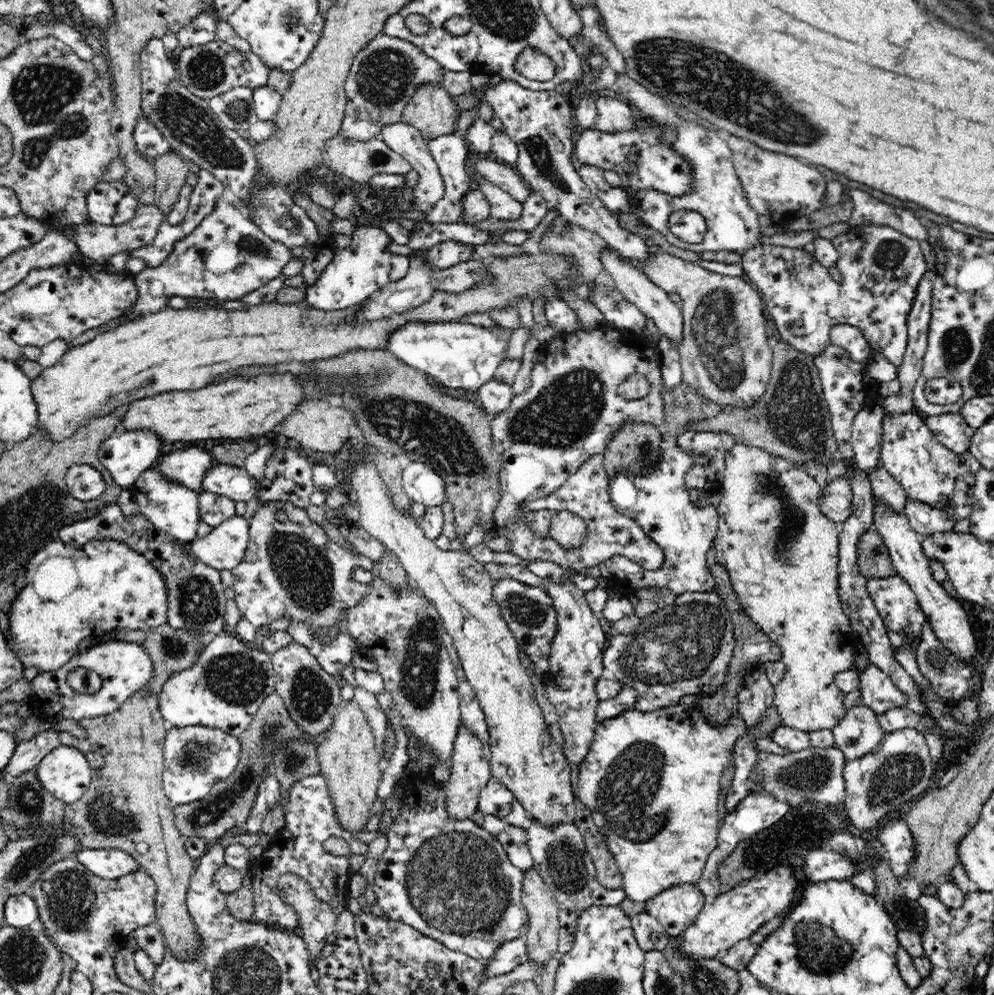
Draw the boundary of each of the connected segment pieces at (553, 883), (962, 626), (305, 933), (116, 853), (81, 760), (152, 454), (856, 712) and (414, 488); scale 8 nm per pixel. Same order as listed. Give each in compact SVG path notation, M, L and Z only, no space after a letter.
M532 820L527 832L527 847L533 859L533 867L554 893L559 907L560 930L557 950L560 954L570 952L574 946L578 920L586 908L594 906L619 906L626 898L625 889L608 890L597 879L595 864L586 849L582 834L573 822L560 822L546 826L539 820Z
M876 499L873 500L873 504L873 523L889 548L889 555L897 575L914 591L919 607L929 624L931 634L934 634L935 638L938 638L939 644L944 644L950 652L954 652L956 656L960 656L964 660L970 660L976 654L976 640L972 636L972 626L968 621L968 615L958 600L946 593L941 582L934 580L928 557L924 554L921 545L921 537L912 529L905 513L898 513Z
M297 874L278 878L278 895L299 915L298 932L310 951L310 966L319 959L325 938L336 927L338 915L323 900L314 896L310 885Z
M82 848L80 852L77 852L75 858L96 876L110 880L133 873L140 868L132 856L115 849L90 850Z
M61 744L37 764L36 779L54 799L68 805L87 792L93 772L82 751Z
M120 429L109 437L98 449L99 461L112 480L122 488L128 489L138 477L148 470L152 464L156 463L158 456L160 456L160 448L165 445L162 442L161 436L154 433L154 430L140 429L140 430L126 430Z
M864 705L855 706L838 722L836 746L845 753L847 760L860 759L878 748L884 732L875 714Z
M410 462L402 470L401 483L412 502L420 502L426 507L440 506L446 501L446 483L423 462Z

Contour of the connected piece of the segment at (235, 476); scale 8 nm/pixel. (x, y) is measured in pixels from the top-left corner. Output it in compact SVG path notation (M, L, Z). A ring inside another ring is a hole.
M216 461L204 474L201 482L201 490L204 492L213 492L243 503L257 496L258 479L250 476L245 468Z

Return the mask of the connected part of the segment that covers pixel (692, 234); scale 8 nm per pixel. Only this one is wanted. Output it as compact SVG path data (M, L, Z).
M674 211L669 216L668 226L672 234L690 244L702 242L707 233L706 219L696 211Z

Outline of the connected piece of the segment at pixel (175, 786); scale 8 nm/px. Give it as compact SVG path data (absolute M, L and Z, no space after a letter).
M202 725L169 727L163 745L163 790L174 806L205 798L219 781L227 780L238 767L239 737L217 728Z

